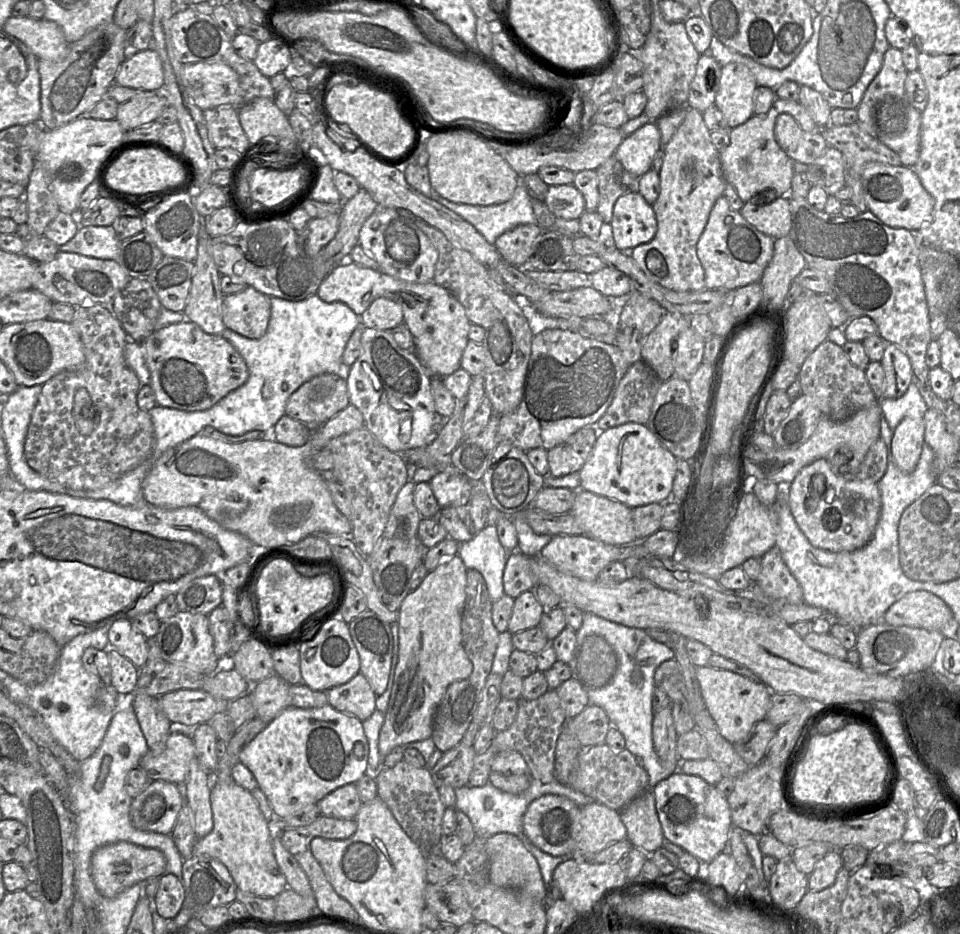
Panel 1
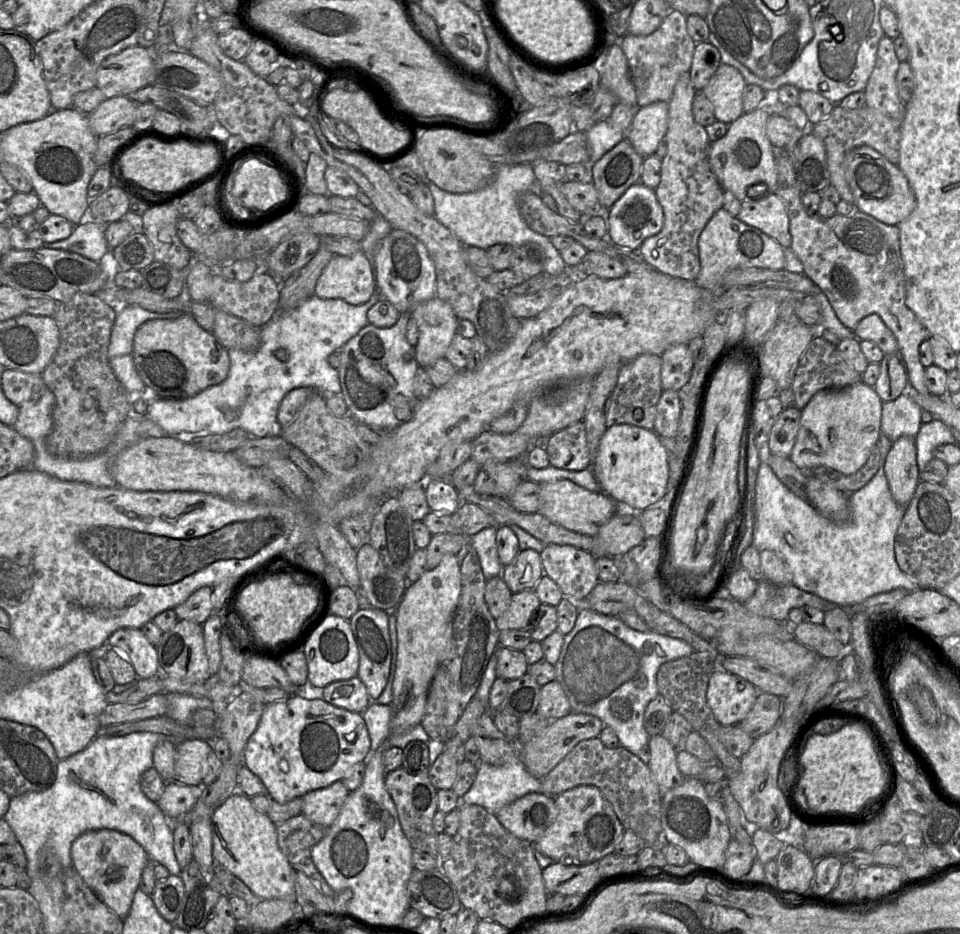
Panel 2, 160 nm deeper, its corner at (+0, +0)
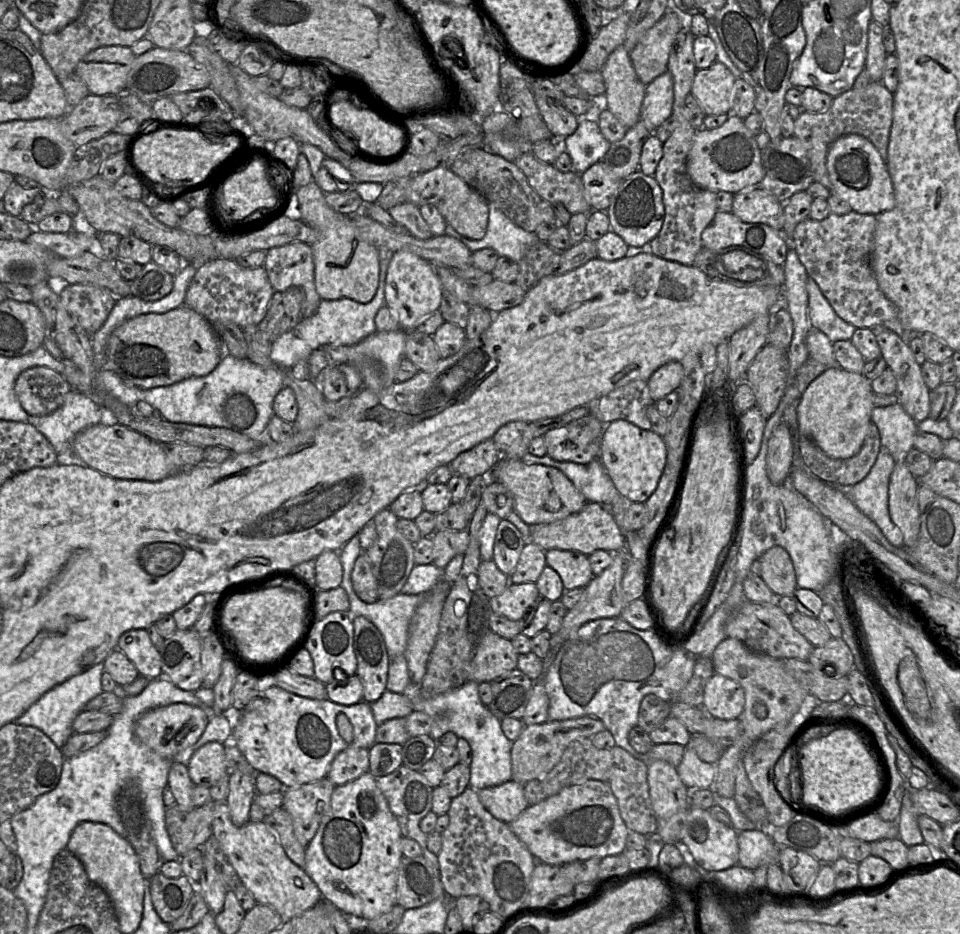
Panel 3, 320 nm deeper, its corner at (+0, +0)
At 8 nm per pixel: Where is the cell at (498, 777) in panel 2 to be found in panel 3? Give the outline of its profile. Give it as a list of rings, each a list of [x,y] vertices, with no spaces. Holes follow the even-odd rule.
[[[410,680],[403,692],[411,701],[415,711],[434,717],[434,728],[429,734],[433,739],[438,740],[446,732],[453,732],[470,744],[472,762],[469,786],[475,790],[512,780],[511,749],[513,741],[505,736],[501,728],[501,720],[481,702],[478,684],[475,681],[467,681],[458,689],[425,699],[421,696],[421,684],[414,684]]]

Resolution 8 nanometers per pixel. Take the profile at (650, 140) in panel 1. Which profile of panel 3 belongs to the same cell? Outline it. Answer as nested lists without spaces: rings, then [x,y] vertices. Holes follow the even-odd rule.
[[[669,71],[646,86],[640,118],[649,130],[655,129],[672,115],[674,101],[673,76]]]

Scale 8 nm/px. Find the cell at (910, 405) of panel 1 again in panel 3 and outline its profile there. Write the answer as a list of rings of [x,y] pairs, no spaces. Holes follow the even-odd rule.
[[[899,403],[875,406],[871,413],[871,421],[878,428],[881,446],[889,450],[895,463],[904,462],[907,453],[914,447],[918,423]]]

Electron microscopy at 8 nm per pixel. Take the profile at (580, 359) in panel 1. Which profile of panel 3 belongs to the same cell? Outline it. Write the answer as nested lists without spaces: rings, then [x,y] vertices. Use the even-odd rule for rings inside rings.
[[[491,438],[462,452],[449,466],[454,474],[472,480],[477,477],[488,477],[501,457],[502,452]]]

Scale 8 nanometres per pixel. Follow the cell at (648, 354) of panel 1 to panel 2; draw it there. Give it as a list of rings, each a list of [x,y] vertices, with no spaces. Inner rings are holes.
[[[723,207],[708,221],[698,238],[700,271],[695,283],[713,296],[722,290],[722,277],[737,268],[782,270],[785,265],[784,248],[761,230],[732,216]]]

